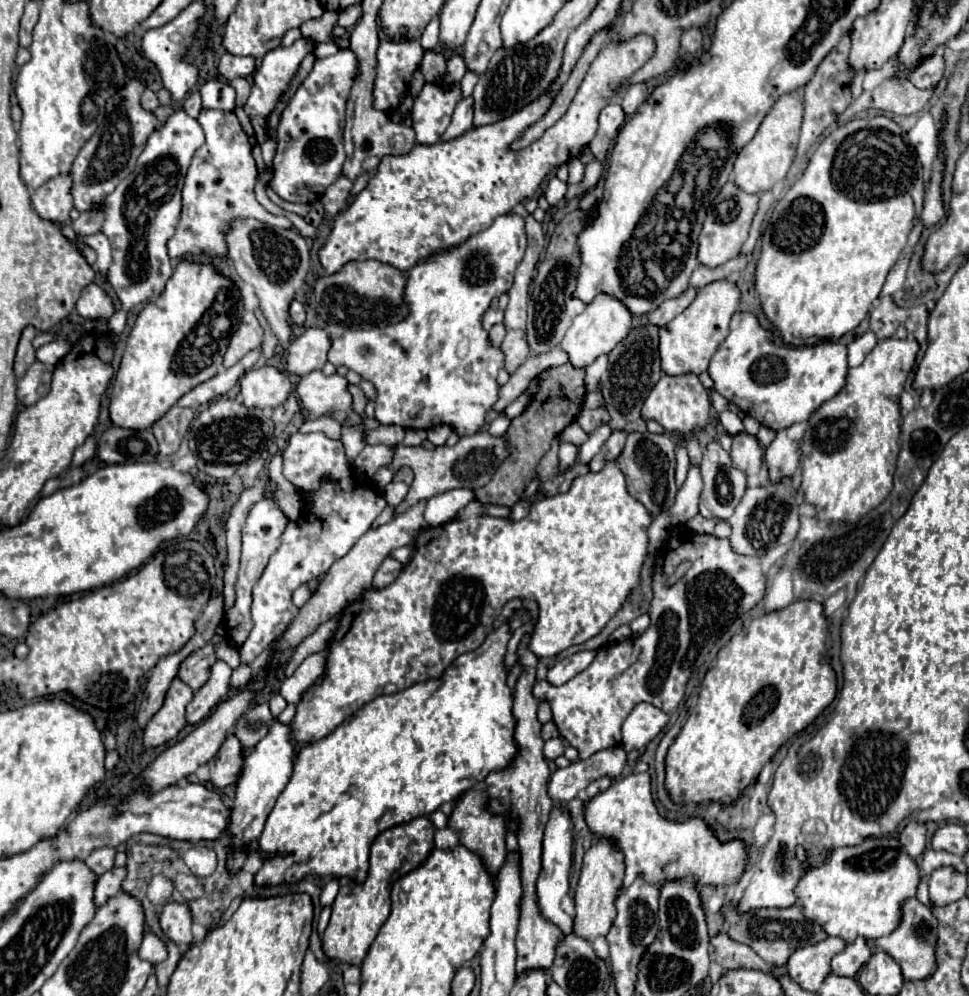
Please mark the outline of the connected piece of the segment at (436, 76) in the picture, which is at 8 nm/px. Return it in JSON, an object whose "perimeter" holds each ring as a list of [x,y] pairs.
{"perimeter":[[[424,52],[424,60],[420,64],[420,72],[430,84],[440,84],[446,72],[446,58],[440,52]]]}

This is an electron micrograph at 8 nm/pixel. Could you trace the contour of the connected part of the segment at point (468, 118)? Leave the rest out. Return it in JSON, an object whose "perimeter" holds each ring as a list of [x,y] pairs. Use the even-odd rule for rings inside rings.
{"perimeter":[[[462,98],[458,104],[456,104],[456,110],[452,114],[452,122],[450,126],[446,128],[446,132],[442,134],[442,142],[448,142],[448,140],[454,140],[458,136],[462,136],[464,132],[468,132],[472,128],[472,98]]]}

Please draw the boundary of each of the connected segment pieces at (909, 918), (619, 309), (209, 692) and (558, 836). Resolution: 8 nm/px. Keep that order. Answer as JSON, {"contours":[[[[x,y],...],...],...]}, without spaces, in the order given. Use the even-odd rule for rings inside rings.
{"contours":[[[[908,898],[902,906],[904,918],[900,926],[890,934],[876,940],[876,946],[888,952],[902,968],[904,980],[928,980],[936,972],[936,948],[938,948],[938,920],[932,908],[922,904],[918,898]]],[[[596,296],[596,300],[592,304],[588,304],[580,316],[576,316],[576,320],[568,328],[560,348],[568,354],[568,362],[574,368],[586,368],[598,356],[610,354],[612,348],[628,336],[630,328],[632,328],[632,314],[618,300],[612,300],[610,296]]],[[[216,660],[208,682],[200,690],[196,690],[194,700],[188,704],[188,712],[186,712],[188,724],[198,724],[200,720],[204,720],[212,712],[212,708],[222,698],[228,696],[230,676],[232,676],[232,668],[224,660]]],[[[554,806],[546,832],[544,832],[544,846],[542,846],[542,872],[536,880],[536,902],[540,908],[540,914],[556,924],[562,932],[572,932],[572,918],[560,908],[560,900],[562,896],[568,892],[568,874],[570,874],[570,866],[572,866],[572,824],[570,824],[570,816],[560,808]]]]}

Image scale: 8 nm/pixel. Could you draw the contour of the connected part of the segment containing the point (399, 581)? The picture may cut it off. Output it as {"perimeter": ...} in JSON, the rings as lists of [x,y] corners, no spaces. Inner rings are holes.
{"perimeter":[[[616,462],[606,464],[600,472],[588,472],[586,476],[580,476],[574,480],[572,488],[566,494],[556,494],[556,496],[546,496],[538,502],[534,502],[530,514],[522,520],[508,520],[508,518],[494,518],[486,514],[486,504],[472,500],[470,504],[466,504],[456,516],[454,520],[436,526],[436,528],[424,528],[414,544],[414,554],[412,560],[402,568],[400,576],[384,586],[384,588],[368,588],[364,590],[362,598],[358,598],[354,604],[350,604],[348,608],[344,608],[340,624],[332,636],[332,640],[328,642],[328,658],[326,658],[326,670],[322,676],[320,684],[312,684],[306,694],[302,696],[302,700],[296,704],[296,716],[290,722],[290,736],[296,742],[316,742],[324,736],[328,736],[336,726],[340,726],[348,716],[352,716],[352,712],[358,712],[360,706],[364,706],[368,700],[374,700],[376,696],[382,694],[394,694],[400,692],[404,688],[410,688],[418,682],[426,682],[430,678],[440,678],[444,674],[444,670],[464,652],[476,650],[484,638],[488,636],[492,622],[496,620],[496,616],[500,614],[502,606],[512,600],[512,598],[522,598],[522,600],[534,600],[538,604],[538,622],[534,626],[534,634],[530,640],[530,650],[538,656],[538,658],[552,658],[556,654],[560,654],[562,650],[574,646],[574,644],[584,644],[586,640],[594,638],[604,626],[606,622],[620,610],[620,604],[624,604],[624,600],[628,598],[628,592],[636,586],[642,562],[646,558],[648,552],[648,526],[652,522],[652,516],[648,516],[648,512],[644,512],[644,506],[638,500],[632,500],[632,496],[628,496],[626,484],[624,484],[624,474],[620,472],[620,468],[616,468]]]}

